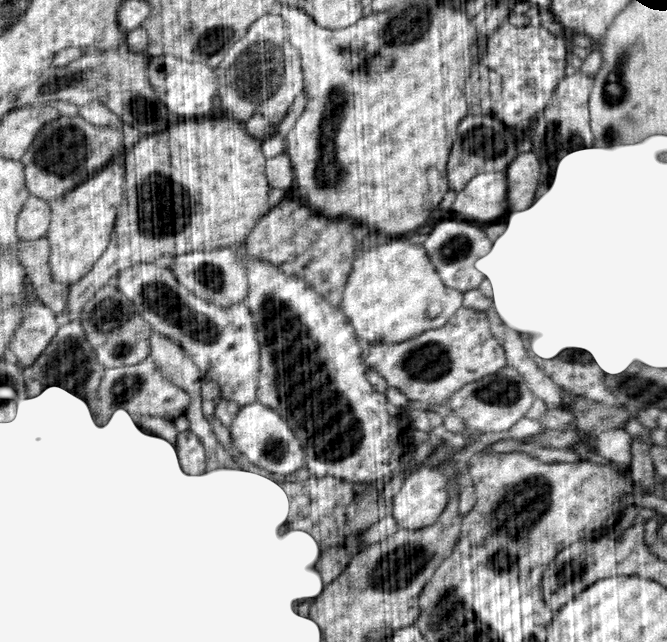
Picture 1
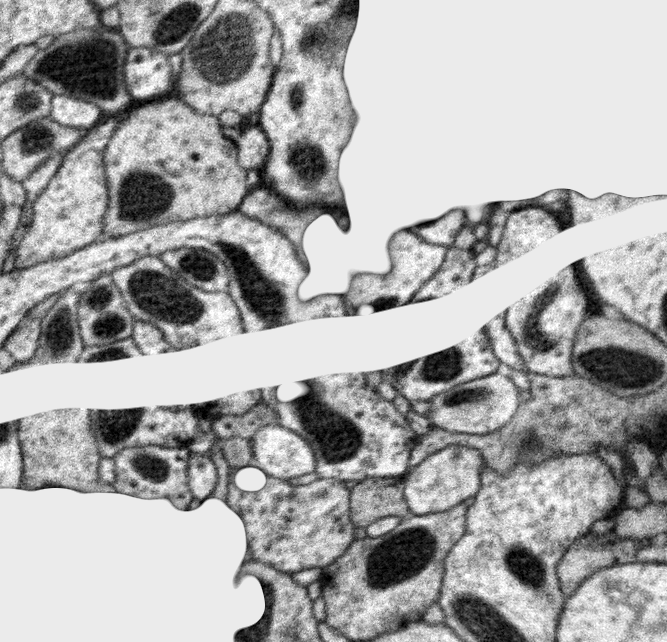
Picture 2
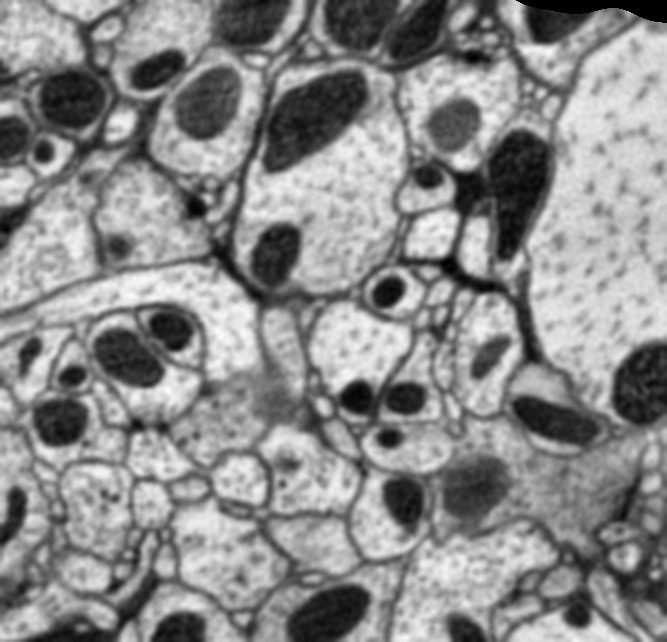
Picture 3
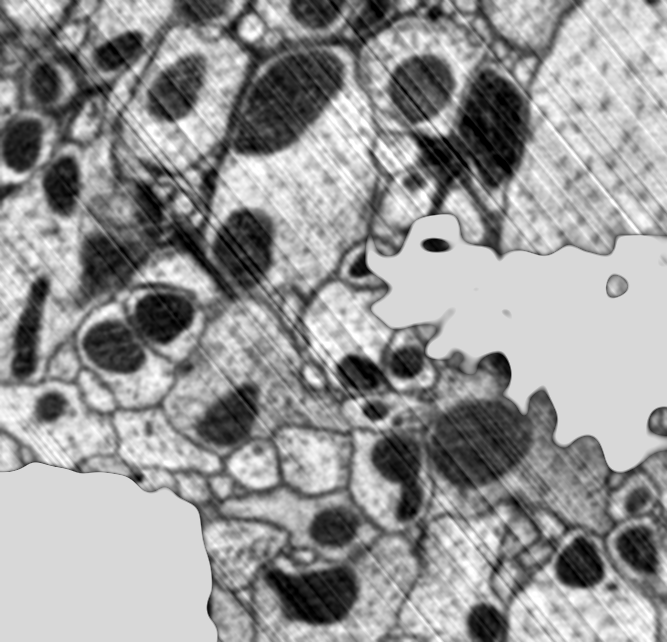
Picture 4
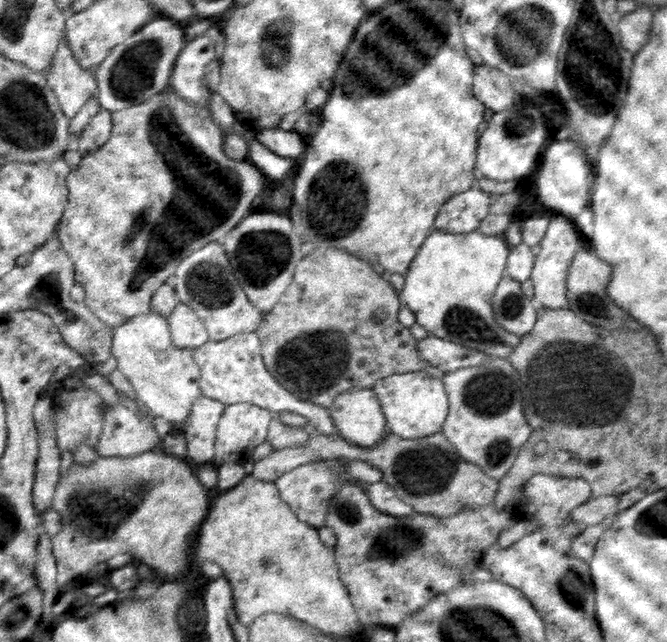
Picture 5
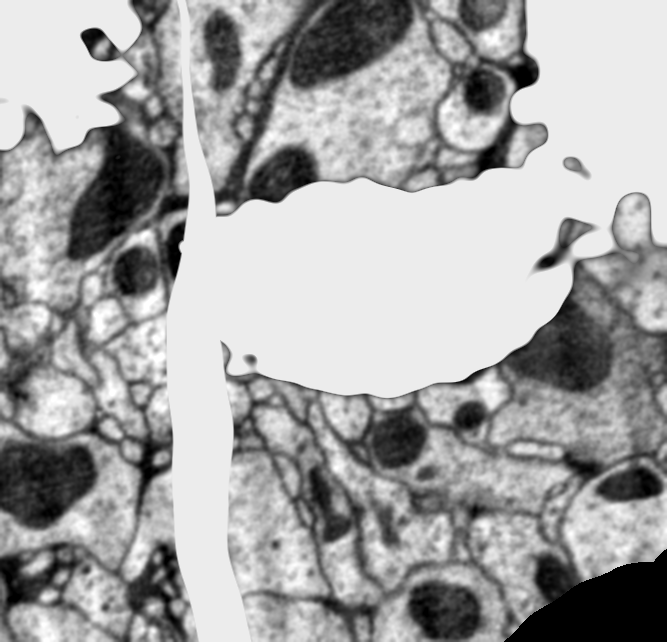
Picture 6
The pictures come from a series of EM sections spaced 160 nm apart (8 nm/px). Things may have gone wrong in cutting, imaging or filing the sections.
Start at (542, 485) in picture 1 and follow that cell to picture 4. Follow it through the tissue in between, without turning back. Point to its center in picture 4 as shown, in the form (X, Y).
(452, 606)

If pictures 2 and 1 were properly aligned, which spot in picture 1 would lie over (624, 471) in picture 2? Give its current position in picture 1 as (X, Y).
(622, 489)

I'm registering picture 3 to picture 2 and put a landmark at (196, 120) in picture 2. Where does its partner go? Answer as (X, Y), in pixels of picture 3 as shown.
(170, 171)

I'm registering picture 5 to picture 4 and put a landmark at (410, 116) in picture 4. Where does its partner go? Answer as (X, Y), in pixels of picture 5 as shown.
(511, 60)

